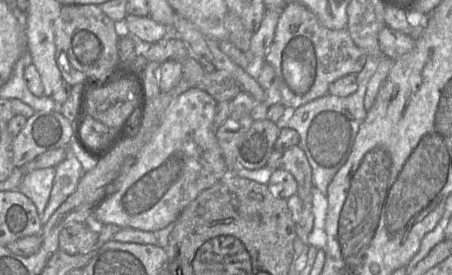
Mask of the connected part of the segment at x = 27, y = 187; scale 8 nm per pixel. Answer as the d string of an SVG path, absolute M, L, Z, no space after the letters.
M54 167L33 170L25 173L18 187L34 203L40 217L49 201L55 174Z

